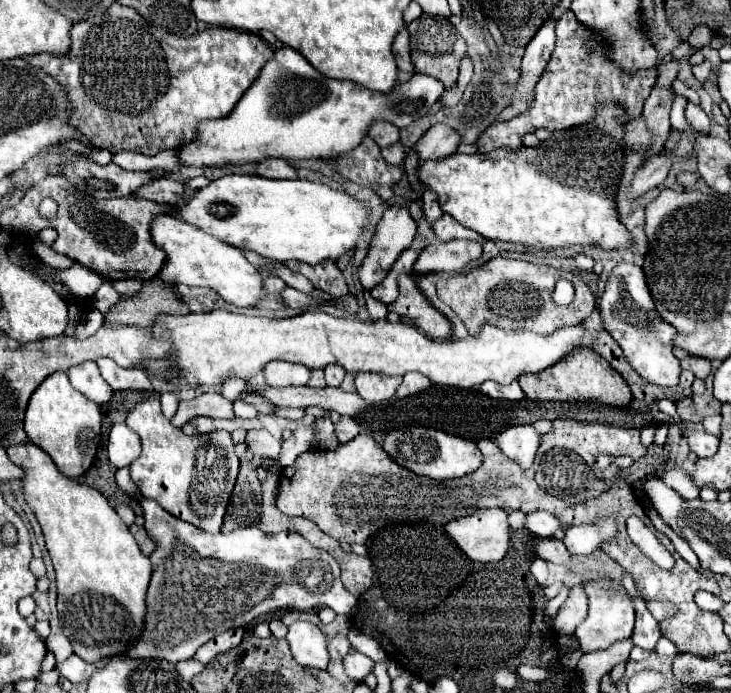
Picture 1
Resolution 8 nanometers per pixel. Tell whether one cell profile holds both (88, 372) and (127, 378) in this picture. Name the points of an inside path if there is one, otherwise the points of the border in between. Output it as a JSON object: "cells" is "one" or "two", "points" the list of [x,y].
{"cells":"two","points":[[97,362],[103,379],[105,379],[105,381],[109,383],[109,385],[113,388],[114,392]]}

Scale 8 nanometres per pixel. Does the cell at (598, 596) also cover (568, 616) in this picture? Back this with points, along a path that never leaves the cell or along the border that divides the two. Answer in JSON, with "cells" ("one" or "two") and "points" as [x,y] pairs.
{"cells":"two","points":[[574,634],[574,632],[577,630],[577,627],[585,620],[585,617],[588,615],[587,594],[584,592],[584,589],[581,585]]}

